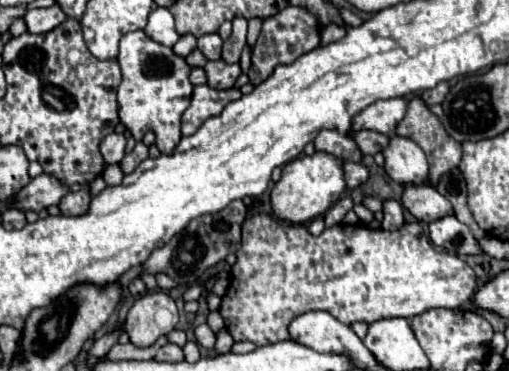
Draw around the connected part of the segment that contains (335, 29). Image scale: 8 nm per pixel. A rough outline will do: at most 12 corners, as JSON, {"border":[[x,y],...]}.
{"border":[[336,24],[324,28],[322,42],[326,46],[330,42],[340,40],[346,34],[346,28]]}

